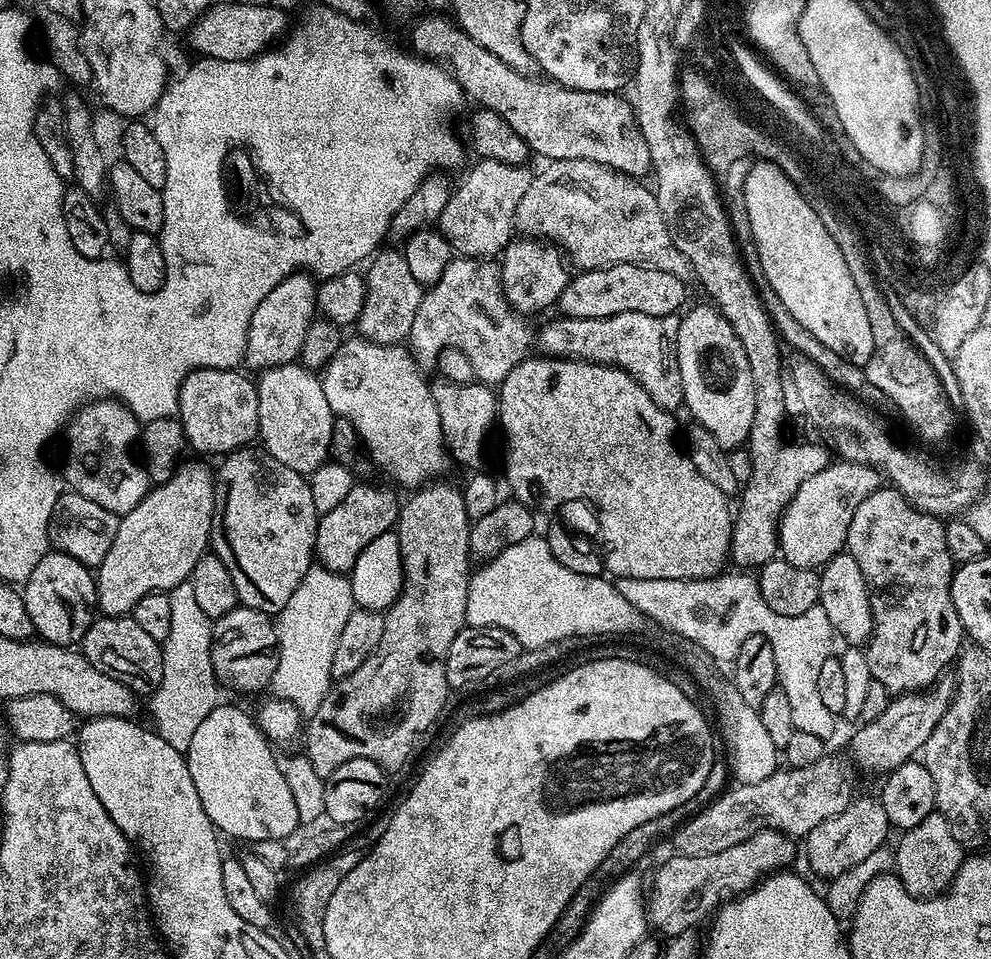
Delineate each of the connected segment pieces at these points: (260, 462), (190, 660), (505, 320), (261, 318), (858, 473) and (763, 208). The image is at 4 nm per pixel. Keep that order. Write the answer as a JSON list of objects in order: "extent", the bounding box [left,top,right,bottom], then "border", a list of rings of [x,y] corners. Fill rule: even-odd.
[{"extent":[211,446,318,614],"border":[[[260,446],[237,448],[220,462],[220,469],[217,467],[214,472],[216,509],[212,515],[211,551],[226,562],[226,570],[230,570],[230,578],[234,578],[236,599],[243,607],[278,614],[314,564],[318,514],[314,510],[314,498],[310,498],[310,486],[305,473],[282,466],[278,458]]]},{"extent":[147,579,221,753],"border":[[[191,579],[183,580],[168,592],[170,598],[170,634],[162,641],[162,682],[147,701],[152,711],[151,727],[166,738],[174,750],[187,753],[190,738],[198,730],[198,725],[206,719],[206,714],[221,703],[221,685],[214,674],[210,662],[212,649],[212,626],[214,621],[198,606]]]},{"extent":[406,255,534,386],"border":[[[457,255],[442,270],[442,278],[431,284],[422,302],[418,302],[418,314],[414,314],[414,326],[406,344],[424,370],[447,348],[457,348],[464,352],[479,383],[499,386],[506,374],[529,359],[533,351],[534,328],[524,320],[527,319],[512,309],[504,297],[499,263],[488,258]]]},{"extent":[243,270,318,370],"border":[[[295,270],[262,302],[258,302],[258,310],[254,310],[254,318],[250,318],[248,337],[244,339],[243,363],[255,370],[272,368],[276,364],[290,364],[300,360],[302,342],[306,342],[306,330],[310,330],[312,321],[317,319],[316,290],[318,284],[307,271]]]},{"extent":[779,460,881,569],"border":[[[850,460],[830,462],[818,474],[806,478],[780,515],[779,555],[794,566],[819,569],[847,545],[850,518],[854,518],[858,502],[874,494],[881,484],[881,469]]]},{"extent":[744,161,874,366],"border":[[[768,161],[760,162],[754,166],[747,177],[745,178],[744,197],[746,198],[746,214],[751,217],[750,228],[756,228],[756,240],[760,240],[760,260],[764,268],[768,268],[768,280],[772,280],[772,284],[776,284],[776,298],[780,300],[786,310],[794,319],[799,322],[800,326],[804,326],[806,330],[824,344],[835,354],[844,356],[847,361],[863,366],[867,364],[870,354],[874,350],[874,334],[870,334],[870,321],[866,319],[866,310],[862,306],[862,298],[858,294],[858,286],[854,286],[854,278],[852,277],[852,270],[849,268],[844,252],[840,249],[834,238],[830,236],[826,226],[822,224],[821,218],[811,208],[810,202],[803,196],[796,188],[794,182],[786,176],[786,174],[777,168],[774,164]]]}]

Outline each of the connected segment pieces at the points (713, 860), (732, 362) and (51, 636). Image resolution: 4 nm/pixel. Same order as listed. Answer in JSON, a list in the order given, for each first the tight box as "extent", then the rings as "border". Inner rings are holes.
[{"extent":[646,828,798,938],"border":[[[767,828],[756,832],[746,842],[718,850],[718,854],[672,857],[652,876],[652,889],[646,892],[646,920],[664,935],[671,938],[695,929],[695,924],[707,921],[720,905],[756,887],[761,879],[771,873],[787,869],[798,856],[793,837]]]},{"extent":[676,302,754,450],"border":[[[708,302],[703,303],[697,308],[689,307],[680,316],[680,325],[676,331],[678,370],[682,374],[684,391],[683,407],[688,408],[689,414],[692,415],[691,419],[695,423],[706,426],[706,430],[714,434],[718,446],[731,450],[741,447],[747,441],[750,426],[754,422],[754,378],[750,374],[750,362],[746,358],[746,350],[742,350],[742,342],[738,334],[734,334],[734,326],[726,322],[719,308]]]},{"extent":[22,550,96,646],"border":[[[50,550],[42,562],[34,566],[34,574],[30,574],[30,578],[22,585],[22,595],[26,602],[26,614],[30,614],[30,622],[34,622],[36,627],[35,635],[41,641],[61,646],[76,646],[83,641],[86,630],[92,625],[96,608],[96,577],[89,565],[78,562],[65,552]]]}]

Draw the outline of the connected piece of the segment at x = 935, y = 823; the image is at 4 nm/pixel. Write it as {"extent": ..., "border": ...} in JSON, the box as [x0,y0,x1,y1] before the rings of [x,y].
{"extent":[894,810,966,898],"border":[[[933,810],[929,816],[922,818],[922,822],[918,822],[918,826],[907,829],[901,836],[904,837],[894,844],[894,872],[900,877],[902,886],[906,886],[910,894],[921,898],[940,895],[958,874],[966,855],[950,830],[950,822],[946,822],[941,812]]]}

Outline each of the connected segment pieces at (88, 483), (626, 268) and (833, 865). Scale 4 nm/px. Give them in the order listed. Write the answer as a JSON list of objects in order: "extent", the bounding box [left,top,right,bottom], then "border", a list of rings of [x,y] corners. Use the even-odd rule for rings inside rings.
[{"extent":[62,398,150,516],"border":[[[115,398],[91,401],[79,409],[66,425],[68,445],[64,448],[62,480],[71,491],[98,502],[106,510],[124,516],[150,491],[148,473],[132,453],[137,447],[142,431],[141,421],[128,407]]]},{"extent":[558,264,685,318],"border":[[[612,264],[608,268],[577,271],[569,279],[566,290],[562,290],[558,308],[563,315],[574,318],[606,318],[627,312],[670,316],[685,307],[684,288],[685,281],[666,274],[666,270],[654,270],[641,264]]]},{"extent":[802,799,890,878],"border":[[[879,799],[852,801],[842,814],[834,814],[834,818],[826,818],[826,822],[818,822],[814,830],[810,830],[802,840],[802,856],[808,859],[808,864],[820,876],[833,878],[850,870],[858,862],[865,861],[874,850],[886,844],[890,833],[890,825],[886,818],[886,810],[880,805]]]}]

